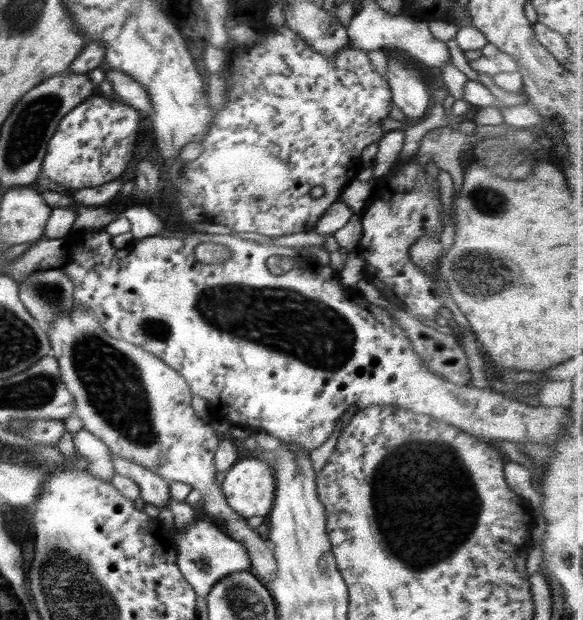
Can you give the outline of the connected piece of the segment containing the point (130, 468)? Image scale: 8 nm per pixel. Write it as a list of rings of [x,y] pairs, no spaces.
[[[112,455],[115,473],[129,477],[139,486],[141,500],[159,509],[167,507],[170,497],[170,482],[153,473],[143,465]]]

